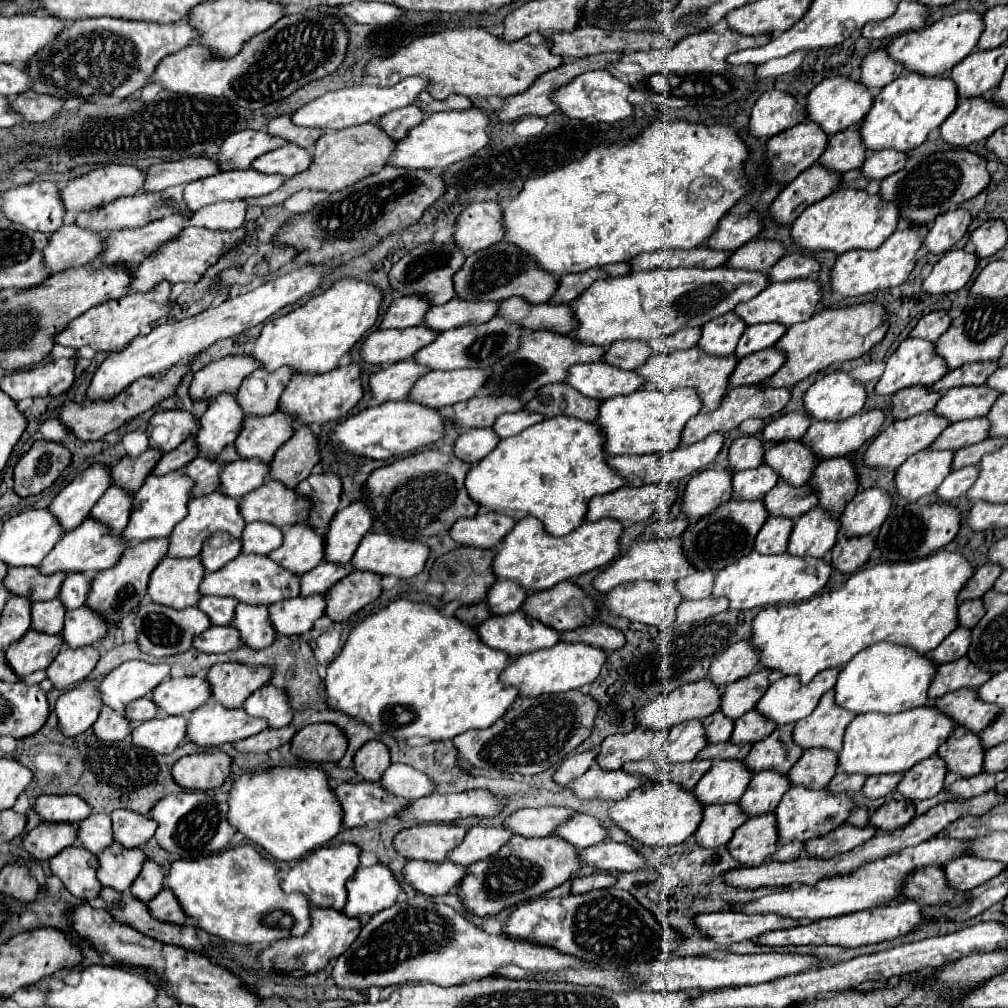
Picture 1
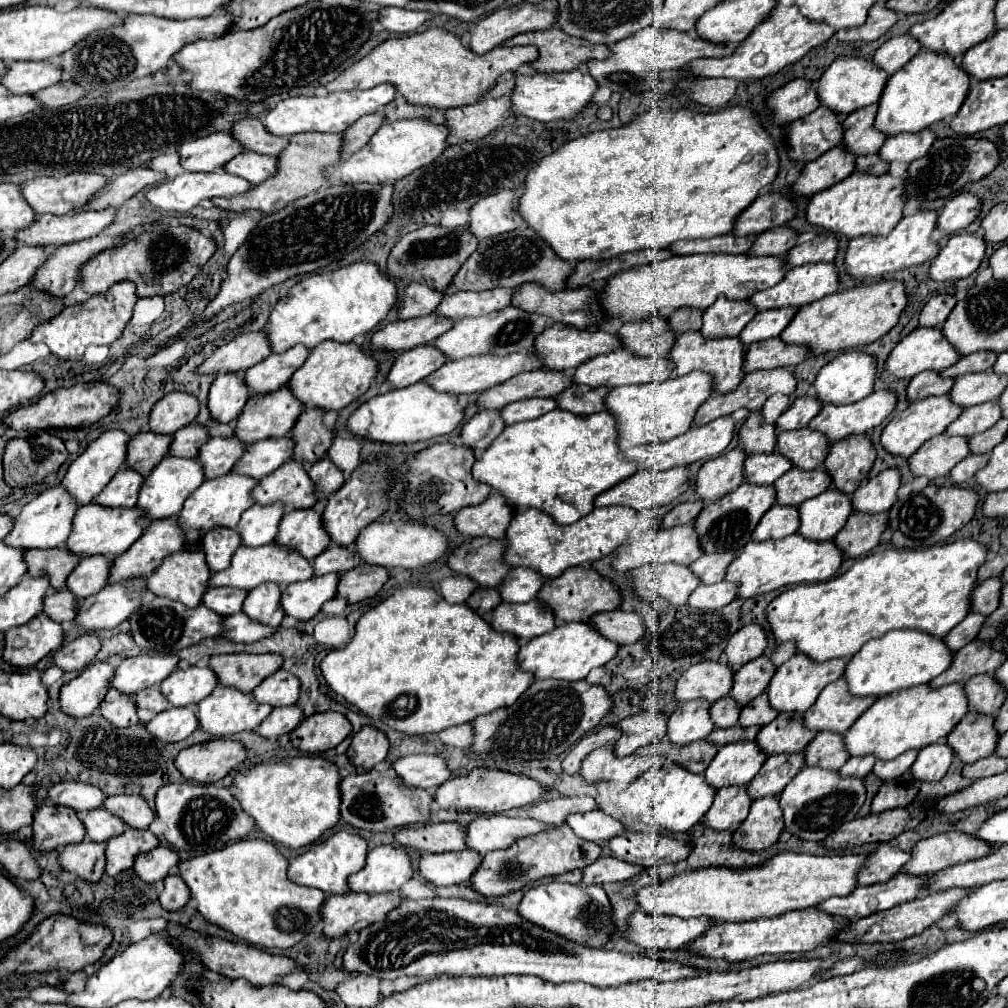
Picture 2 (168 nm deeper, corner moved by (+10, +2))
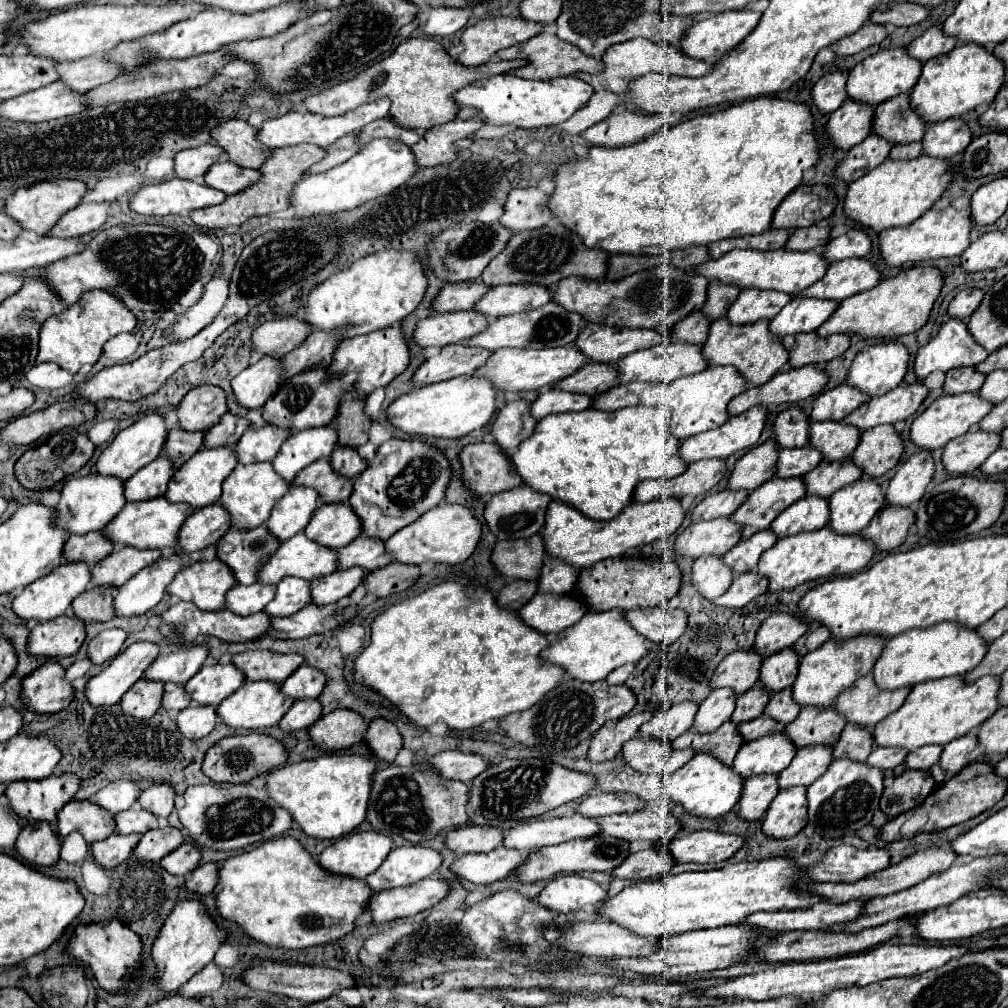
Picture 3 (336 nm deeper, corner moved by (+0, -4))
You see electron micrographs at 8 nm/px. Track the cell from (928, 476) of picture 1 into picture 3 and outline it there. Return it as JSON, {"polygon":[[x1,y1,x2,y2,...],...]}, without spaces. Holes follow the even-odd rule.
{"polygon":[[966,432,944,446,942,462,952,474,972,474,1000,446,1000,432]]}

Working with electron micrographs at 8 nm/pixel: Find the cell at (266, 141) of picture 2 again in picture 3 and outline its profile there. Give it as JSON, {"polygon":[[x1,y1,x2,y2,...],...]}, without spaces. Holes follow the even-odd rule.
{"polygon":[[228,120,218,124,210,136,226,152,230,162,242,168,258,168,270,156,270,150,260,146,256,132,246,120]]}

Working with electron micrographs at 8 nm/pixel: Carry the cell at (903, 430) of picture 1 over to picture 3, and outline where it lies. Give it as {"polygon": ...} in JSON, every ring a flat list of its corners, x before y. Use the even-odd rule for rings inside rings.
{"polygon":[[964,392,964,394,954,394,954,396,940,396,938,400,934,400,912,424,910,430,910,438,914,444,918,444,924,450,936,450,940,446,946,446,952,438,966,434,974,424,978,424,990,410,992,410,992,402,980,398,976,392]]}

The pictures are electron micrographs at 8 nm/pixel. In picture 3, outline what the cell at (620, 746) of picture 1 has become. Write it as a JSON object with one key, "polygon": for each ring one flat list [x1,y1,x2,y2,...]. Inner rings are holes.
{"polygon":[[684,700,668,710,658,710,646,724,642,724,640,732,644,736,654,736,658,740,674,740,692,728,696,712,698,702]]}

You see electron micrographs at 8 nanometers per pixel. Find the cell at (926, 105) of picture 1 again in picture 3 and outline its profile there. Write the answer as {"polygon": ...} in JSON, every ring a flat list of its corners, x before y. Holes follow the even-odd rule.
{"polygon":[[970,42,958,44,952,52,924,62,922,76,910,94,912,108,930,124,946,118,958,118,964,112,992,102,1004,84,1004,74,1006,68,992,50]]}

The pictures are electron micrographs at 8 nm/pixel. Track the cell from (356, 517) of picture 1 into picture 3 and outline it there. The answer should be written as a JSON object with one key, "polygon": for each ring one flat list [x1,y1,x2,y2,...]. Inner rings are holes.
{"polygon":[[392,438,378,448,370,466,354,478,354,492,348,502,360,516,366,536,388,540,400,528,438,506,444,500,450,478,450,462,440,448,418,438]]}

